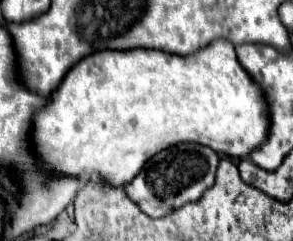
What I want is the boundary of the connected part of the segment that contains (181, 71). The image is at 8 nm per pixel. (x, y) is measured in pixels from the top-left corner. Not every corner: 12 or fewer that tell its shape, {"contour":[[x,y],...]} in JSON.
{"contour":[[225,39],[99,51],[33,113],[59,177],[125,187],[191,141],[249,157],[269,131]]}

